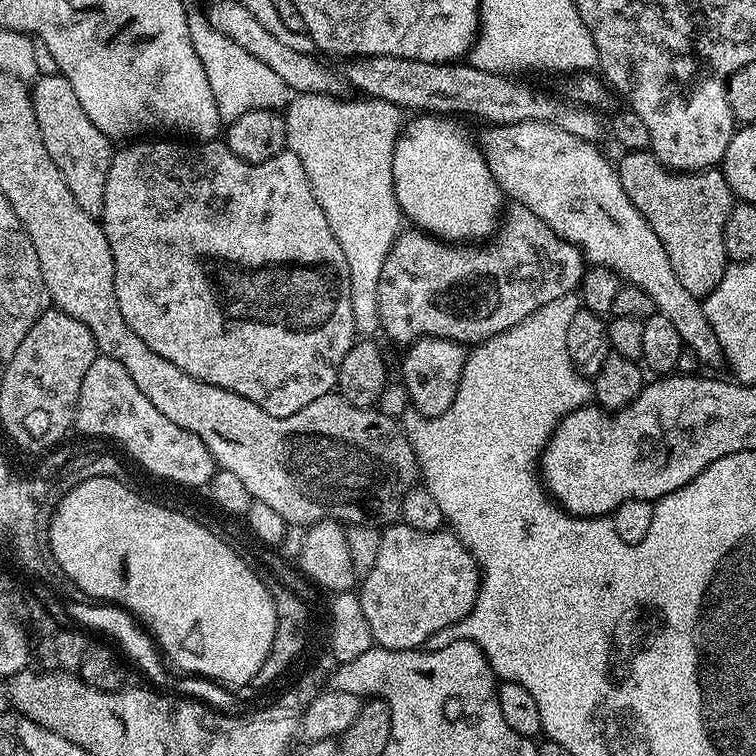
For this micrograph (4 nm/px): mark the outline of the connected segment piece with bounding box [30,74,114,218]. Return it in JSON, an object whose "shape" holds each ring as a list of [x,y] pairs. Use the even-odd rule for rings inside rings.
{"shape":[[[63,74],[41,75],[31,85],[30,91],[34,118],[38,118],[38,130],[42,130],[46,154],[54,158],[54,166],[58,166],[62,178],[66,178],[66,186],[70,186],[70,194],[74,194],[78,206],[82,206],[86,214],[103,217],[106,174],[112,161],[113,141],[98,130],[94,122],[90,122],[90,114],[82,110],[82,102],[78,94],[74,94],[74,86]]]}

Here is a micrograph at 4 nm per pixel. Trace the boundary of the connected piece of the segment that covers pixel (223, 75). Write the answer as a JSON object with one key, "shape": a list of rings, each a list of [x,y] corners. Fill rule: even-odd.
{"shape":[[[189,15],[186,27],[190,30],[192,51],[198,54],[202,66],[206,70],[206,79],[210,82],[210,90],[214,90],[216,115],[221,121],[231,122],[242,118],[242,114],[250,114],[250,110],[287,109],[290,103],[290,90],[270,66],[258,62],[254,54],[246,54],[238,42],[226,38],[221,32],[215,32],[208,23],[207,15]]]}

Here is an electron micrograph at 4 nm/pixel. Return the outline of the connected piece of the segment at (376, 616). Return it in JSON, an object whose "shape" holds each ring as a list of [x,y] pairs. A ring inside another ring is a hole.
{"shape":[[[397,522],[393,528],[385,527],[380,533],[378,559],[374,562],[374,570],[362,577],[358,588],[362,614],[366,614],[366,626],[370,626],[373,641],[379,647],[390,650],[420,648],[435,632],[451,628],[467,616],[478,598],[480,573],[480,565],[476,559],[451,530],[423,532],[403,522]]]}

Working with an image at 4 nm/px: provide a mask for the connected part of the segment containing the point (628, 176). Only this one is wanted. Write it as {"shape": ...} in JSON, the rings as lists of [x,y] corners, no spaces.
{"shape":[[[648,150],[625,151],[621,156],[620,164],[618,160],[618,171],[622,190],[626,190],[630,202],[634,202],[642,218],[646,218],[650,230],[658,234],[658,242],[666,246],[666,258],[670,258],[670,266],[674,274],[678,274],[678,282],[682,282],[682,286],[686,286],[686,290],[690,290],[694,297],[710,295],[718,282],[722,282],[730,263],[726,246],[722,246],[722,230],[726,230],[726,218],[730,218],[734,197],[724,173],[719,167],[705,168],[703,172],[671,172],[669,168],[662,167]]]}

